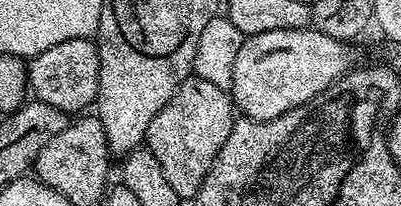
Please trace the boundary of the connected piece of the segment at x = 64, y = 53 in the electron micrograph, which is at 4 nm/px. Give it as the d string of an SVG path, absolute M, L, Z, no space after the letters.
M90 38L65 40L65 44L53 44L45 48L27 67L29 90L38 101L53 104L69 116L78 115L94 103L99 94L99 48Z

